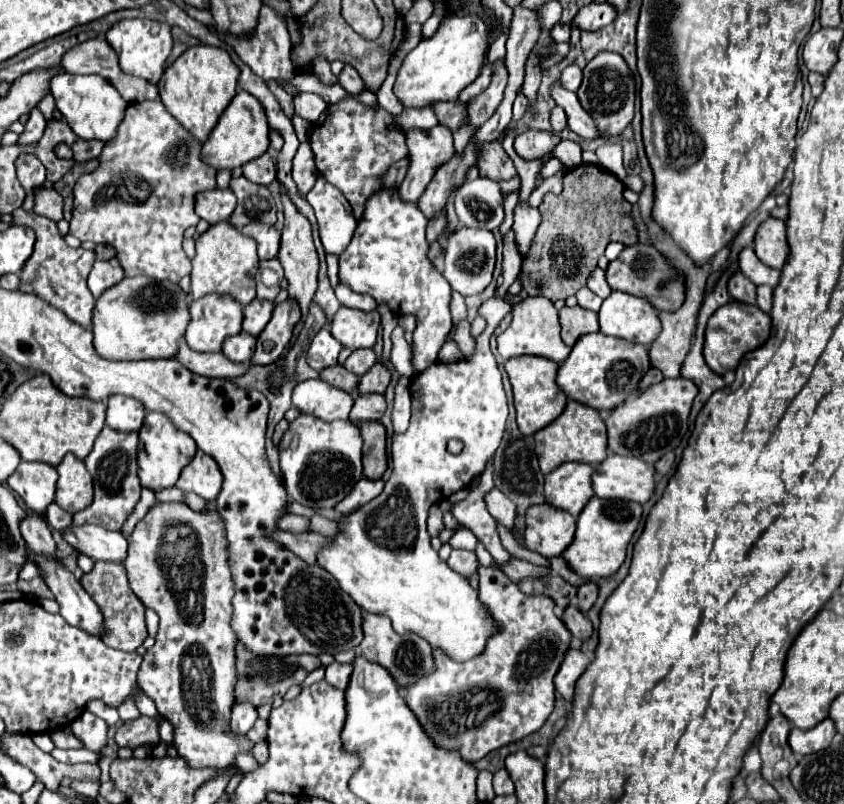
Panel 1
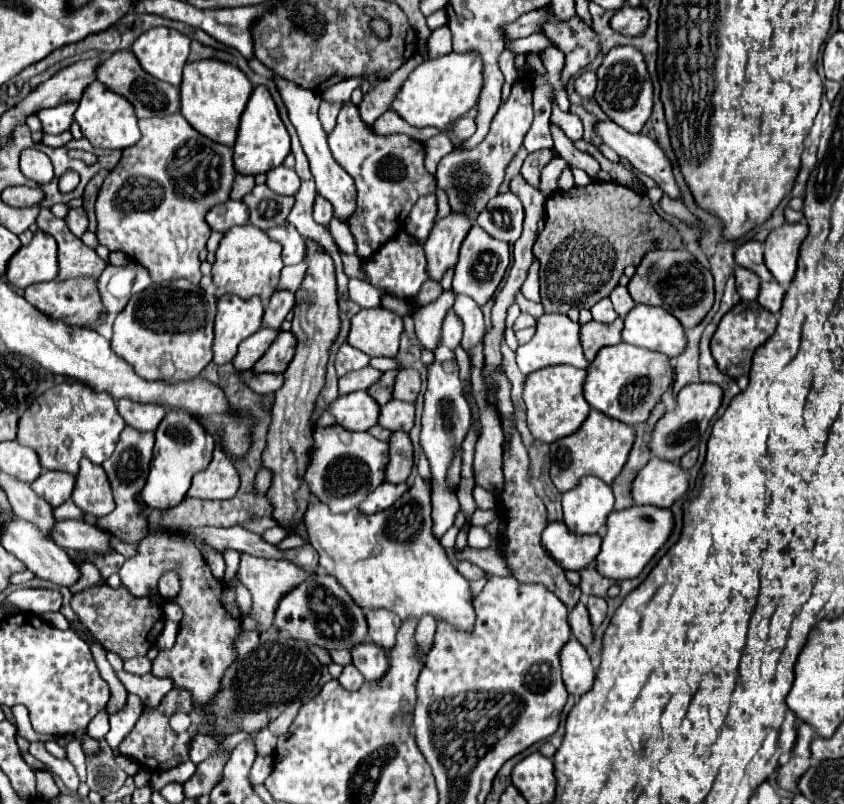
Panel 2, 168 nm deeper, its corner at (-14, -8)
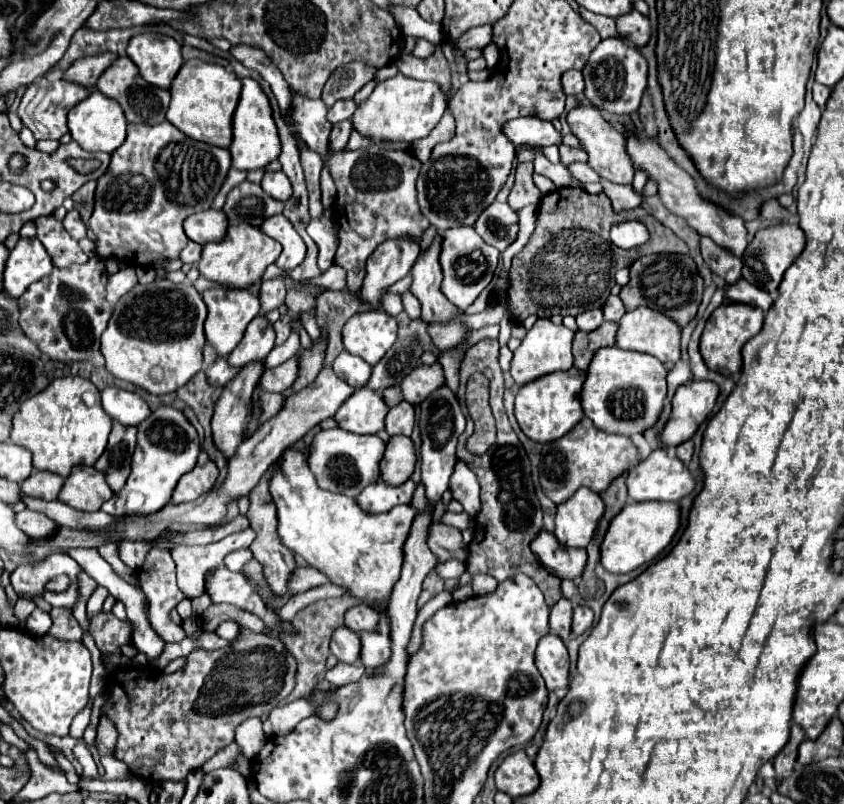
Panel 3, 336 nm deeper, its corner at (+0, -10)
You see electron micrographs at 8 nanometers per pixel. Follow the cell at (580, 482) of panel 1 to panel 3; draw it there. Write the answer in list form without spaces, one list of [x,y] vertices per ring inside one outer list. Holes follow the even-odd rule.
[[[582,487],[566,503],[558,505],[554,535],[564,547],[584,549],[594,537],[594,531],[602,515],[604,515],[602,497]]]

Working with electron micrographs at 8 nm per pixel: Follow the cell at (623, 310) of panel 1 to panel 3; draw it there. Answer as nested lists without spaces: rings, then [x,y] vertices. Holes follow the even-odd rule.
[[[638,307],[622,317],[616,345],[650,353],[662,363],[676,363],[680,359],[680,327],[654,309]]]

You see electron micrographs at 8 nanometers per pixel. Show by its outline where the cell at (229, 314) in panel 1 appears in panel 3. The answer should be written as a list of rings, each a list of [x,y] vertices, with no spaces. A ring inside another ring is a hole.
[[[218,285],[206,289],[202,293],[202,299],[208,307],[208,317],[206,317],[206,323],[204,323],[206,339],[212,343],[212,347],[216,349],[218,355],[226,357],[244,337],[244,331],[246,331],[248,323],[260,313],[260,301],[250,289],[230,291],[230,287],[218,287]]]

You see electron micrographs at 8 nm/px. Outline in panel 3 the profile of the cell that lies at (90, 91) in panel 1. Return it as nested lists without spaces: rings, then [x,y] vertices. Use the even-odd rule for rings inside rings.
[[[92,89],[90,97],[84,99],[82,103],[74,105],[68,113],[68,129],[72,139],[84,149],[84,151],[104,151],[104,153],[112,153],[114,149],[118,149],[124,139],[126,139],[126,117],[122,107],[118,107],[118,103],[114,103],[114,99],[102,95],[98,89]]]

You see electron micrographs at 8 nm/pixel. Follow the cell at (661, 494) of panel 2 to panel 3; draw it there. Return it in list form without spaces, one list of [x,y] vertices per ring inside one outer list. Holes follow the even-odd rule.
[[[656,449],[656,451],[652,451],[652,455],[648,459],[640,461],[636,467],[632,467],[628,471],[626,485],[628,485],[628,497],[636,503],[640,503],[640,501],[680,501],[682,497],[686,497],[688,493],[694,491],[696,481],[680,459],[672,457],[664,449]]]

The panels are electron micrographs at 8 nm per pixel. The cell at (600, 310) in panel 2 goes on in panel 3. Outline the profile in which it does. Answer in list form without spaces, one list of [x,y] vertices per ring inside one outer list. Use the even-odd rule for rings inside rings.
[[[602,309],[584,311],[582,315],[576,317],[576,323],[578,323],[578,329],[582,329],[582,331],[594,331],[594,329],[598,329],[604,323]]]

